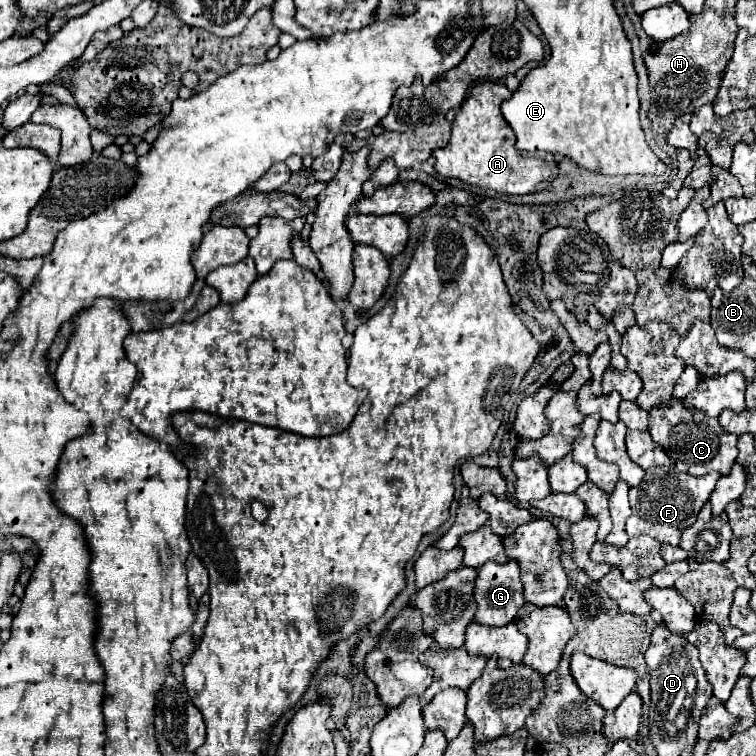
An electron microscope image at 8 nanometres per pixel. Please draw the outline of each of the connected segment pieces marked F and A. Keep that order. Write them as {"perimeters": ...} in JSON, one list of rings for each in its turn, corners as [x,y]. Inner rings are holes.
{"perimeters":[[[[668,466],[648,468],[644,480],[630,490],[632,516],[626,520],[626,534],[628,536],[648,534],[660,540],[662,544],[678,546],[682,532],[696,522],[696,516],[704,502],[708,502],[718,478],[720,478],[718,472],[710,472],[706,476],[690,476],[684,472],[676,472],[674,468]]],[[[478,82],[472,88],[470,96],[465,99],[462,108],[458,110],[458,114],[452,122],[452,138],[450,138],[448,146],[434,150],[436,172],[440,176],[458,178],[462,182],[468,182],[468,184],[474,184],[480,188],[488,188],[488,190],[496,190],[496,192],[504,192],[504,194],[534,194],[534,192],[544,190],[558,176],[558,164],[550,152],[544,152],[544,156],[530,156],[516,148],[514,130],[510,128],[510,124],[504,120],[504,116],[500,112],[500,104],[504,100],[508,100],[510,94],[512,92],[500,82]]]]}

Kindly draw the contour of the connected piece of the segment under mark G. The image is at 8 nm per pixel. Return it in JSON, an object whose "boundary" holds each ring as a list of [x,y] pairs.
{"boundary":[[[510,560],[506,564],[496,564],[496,562],[486,562],[482,568],[478,568],[478,580],[474,588],[474,596],[478,602],[478,612],[476,612],[476,622],[488,624],[488,626],[506,626],[508,622],[514,620],[518,610],[522,608],[524,592],[522,592],[522,582],[520,582],[520,566],[518,562]]]}

